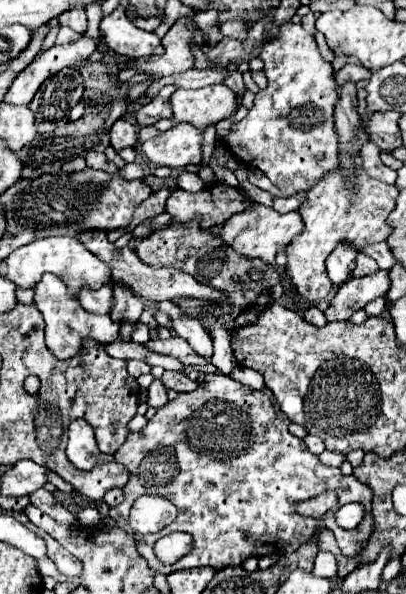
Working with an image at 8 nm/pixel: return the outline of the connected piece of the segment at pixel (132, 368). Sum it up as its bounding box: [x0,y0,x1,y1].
[126,359,150,377]

